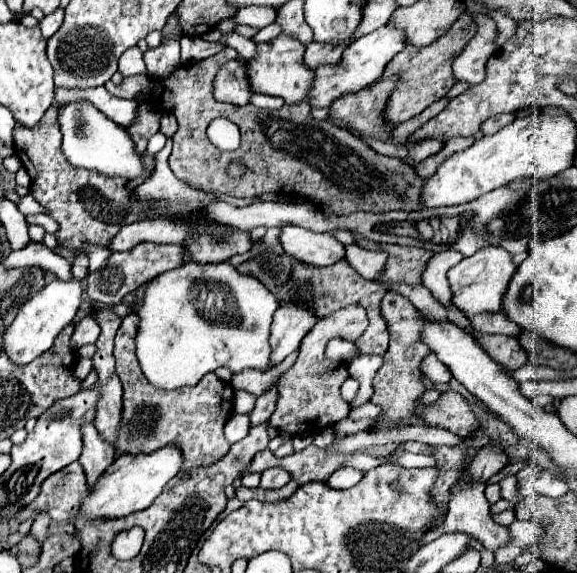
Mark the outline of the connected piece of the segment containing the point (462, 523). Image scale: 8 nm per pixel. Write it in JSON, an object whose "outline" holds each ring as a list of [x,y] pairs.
{"outline":[[[465,469],[459,473],[459,481],[455,483],[455,487],[451,489],[451,501],[449,501],[449,511],[445,515],[445,521],[443,525],[435,527],[433,531],[425,533],[425,537],[421,539],[421,543],[429,543],[429,541],[435,541],[439,535],[443,533],[467,533],[475,539],[481,541],[481,545],[487,549],[487,551],[497,551],[499,547],[503,547],[505,543],[509,543],[511,535],[509,535],[509,529],[505,525],[499,525],[493,521],[493,517],[489,515],[489,501],[485,499],[483,495],[483,489],[485,489],[485,483],[477,483],[477,485],[463,485],[461,479],[465,475]]]}

